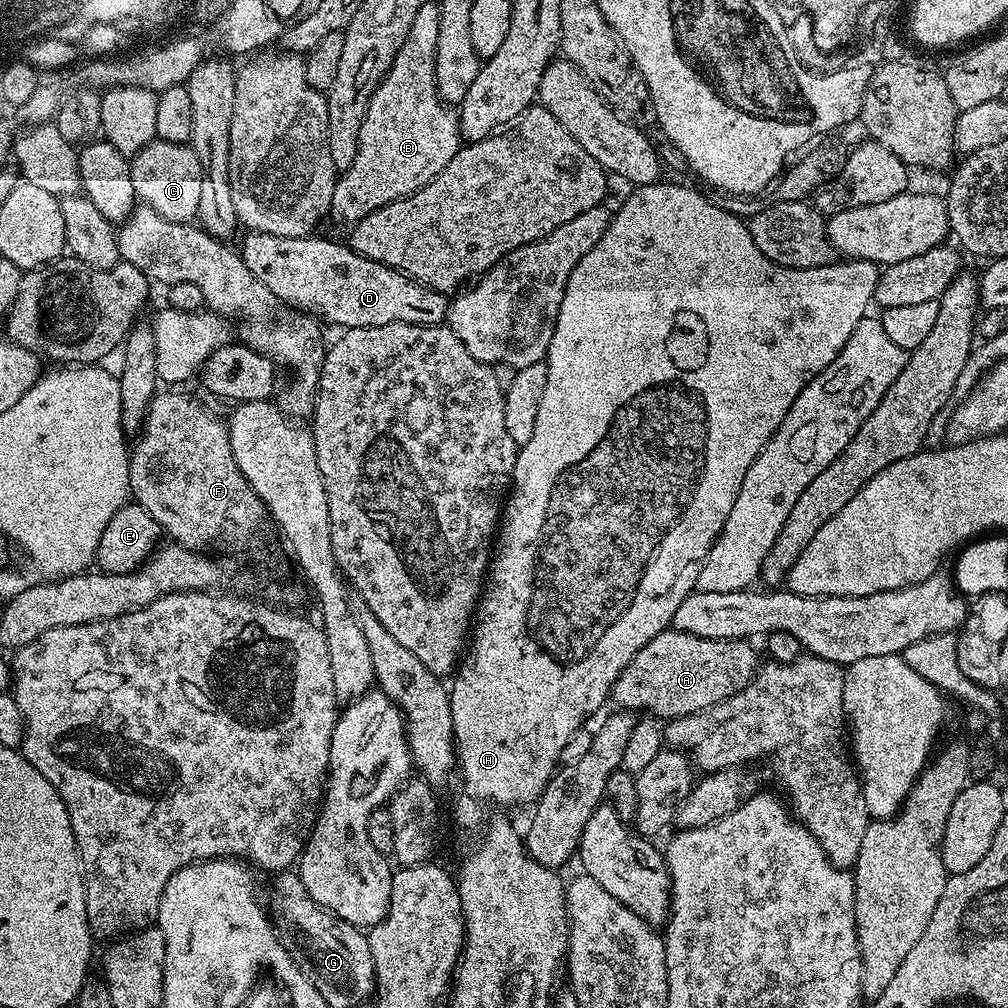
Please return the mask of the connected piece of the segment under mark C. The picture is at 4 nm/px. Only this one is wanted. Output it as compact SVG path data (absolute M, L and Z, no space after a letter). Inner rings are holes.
M155 139L131 157L134 194L140 204L150 206L166 222L193 223L199 217L198 202L202 198L202 162L188 144L175 144Z

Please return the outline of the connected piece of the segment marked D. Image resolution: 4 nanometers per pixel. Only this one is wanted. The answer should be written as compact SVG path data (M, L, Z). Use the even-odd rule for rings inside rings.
M251 230L243 234L244 241L238 244L238 251L242 262L246 262L250 274L254 274L254 278L258 278L258 282L262 282L262 286L266 286L270 294L283 300L289 308L304 314L315 313L325 325L337 324L337 329L347 330L387 324L443 325L448 319L450 300L445 293L414 279L413 276L408 276L405 272L387 268L385 264L375 264L368 256L359 256L347 243L323 240L320 234L298 238L286 238L282 234L266 234Z

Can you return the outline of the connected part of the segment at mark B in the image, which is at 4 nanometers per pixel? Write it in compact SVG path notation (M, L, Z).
M435 3L422 5L406 42L368 103L358 154L334 186L333 217L355 222L391 200L414 194L430 183L462 147L457 109L444 103L436 85L439 17Z

